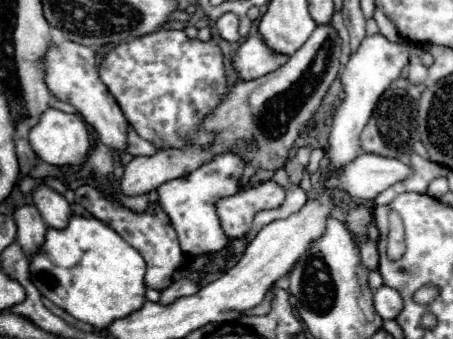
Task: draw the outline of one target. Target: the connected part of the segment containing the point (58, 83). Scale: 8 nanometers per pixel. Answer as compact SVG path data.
M64 42L62 46L52 44L46 54L46 84L52 96L72 104L80 112L80 116L98 132L102 144L124 154L128 150L128 122L114 96L100 82L94 56L94 50L76 42Z

